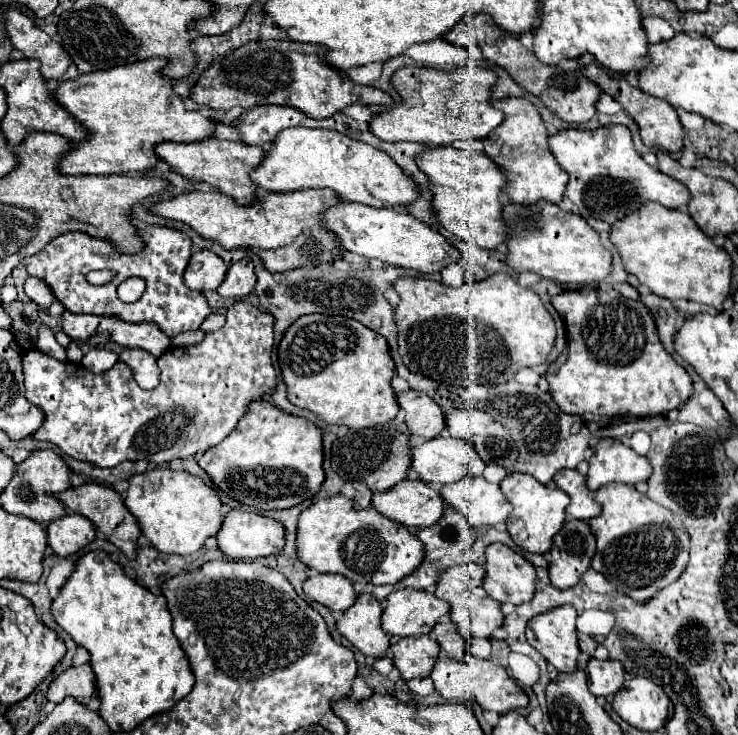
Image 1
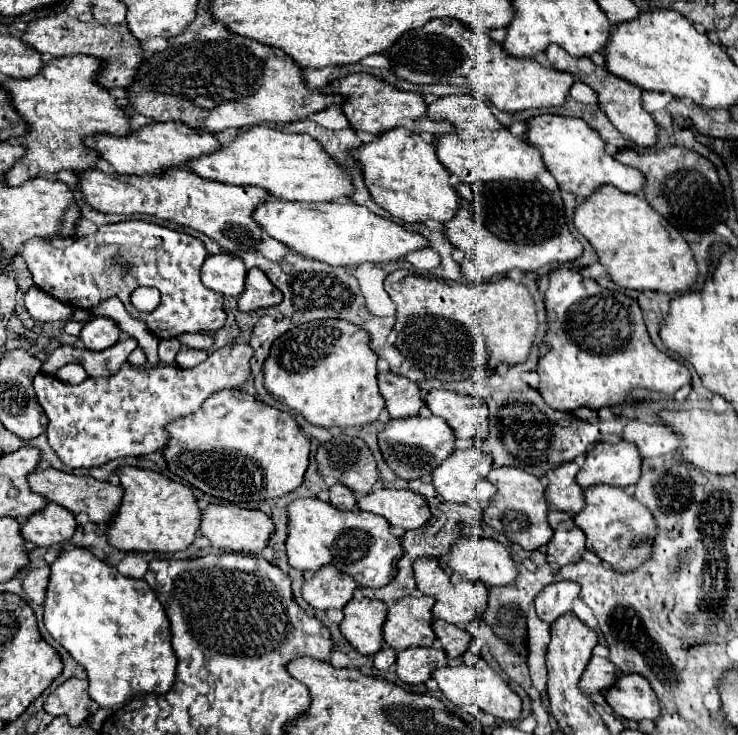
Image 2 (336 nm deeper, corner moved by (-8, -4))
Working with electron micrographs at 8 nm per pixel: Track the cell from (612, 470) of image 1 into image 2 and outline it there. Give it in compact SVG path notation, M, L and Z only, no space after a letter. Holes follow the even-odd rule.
M621 440L617 444L599 442L587 452L585 466L577 474L577 484L585 490L595 484L631 486L641 478L641 456L635 444Z

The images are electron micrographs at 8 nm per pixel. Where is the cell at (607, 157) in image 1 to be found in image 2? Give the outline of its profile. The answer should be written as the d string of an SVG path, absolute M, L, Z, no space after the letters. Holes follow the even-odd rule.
M539 114L527 120L527 142L535 146L547 164L547 170L555 176L563 192L571 192L579 200L589 198L603 184L611 184L627 194L643 194L643 174L631 166L623 166L611 154L607 154L607 142L587 122L579 118L565 118L555 114Z

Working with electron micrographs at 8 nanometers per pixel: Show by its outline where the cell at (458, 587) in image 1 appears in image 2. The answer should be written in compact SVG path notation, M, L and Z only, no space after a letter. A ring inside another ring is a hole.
M421 558L421 560L417 560L413 564L413 570L415 570L417 588L423 594L433 596L437 600L437 604L433 606L433 616L435 618L441 618L441 620L445 620L449 624L465 628L473 618L485 614L487 602L489 602L489 592L487 592L487 588L483 584L475 584L475 582L451 584L451 570L439 558Z

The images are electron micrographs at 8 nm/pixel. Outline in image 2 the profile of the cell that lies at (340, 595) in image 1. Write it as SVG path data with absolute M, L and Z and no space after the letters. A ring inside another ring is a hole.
M323 566L311 580L303 584L303 598L309 606L319 610L343 608L357 588L357 582L339 572L335 566Z

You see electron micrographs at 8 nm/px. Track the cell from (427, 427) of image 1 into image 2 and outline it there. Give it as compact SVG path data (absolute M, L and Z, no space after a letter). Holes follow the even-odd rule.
M393 372L379 374L379 390L393 418L419 416L421 408L425 406L419 388L411 384L411 380L403 376L395 376Z

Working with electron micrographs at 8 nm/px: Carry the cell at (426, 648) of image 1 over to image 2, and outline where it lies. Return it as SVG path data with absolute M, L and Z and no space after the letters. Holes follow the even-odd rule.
M407 648L397 652L397 676L405 684L427 682L439 666L447 666L447 654L443 650Z

